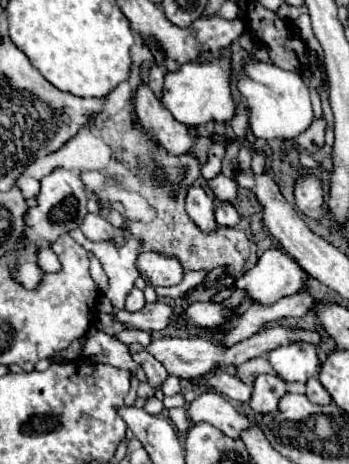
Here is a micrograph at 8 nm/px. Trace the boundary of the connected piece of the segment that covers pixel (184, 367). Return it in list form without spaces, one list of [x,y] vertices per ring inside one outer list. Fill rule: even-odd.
[[[275,327],[275,329],[265,329],[261,333],[251,335],[249,339],[231,345],[231,347],[223,347],[223,345],[215,345],[203,337],[169,337],[169,339],[157,339],[151,341],[147,345],[147,351],[169,371],[169,375],[181,377],[181,379],[193,379],[193,377],[201,377],[207,375],[209,371],[217,369],[217,367],[229,367],[229,365],[241,365],[247,359],[265,355],[267,351],[279,347],[279,345],[287,345],[291,341],[305,341],[305,343],[313,343],[317,345],[321,341],[321,335],[317,331],[303,331],[303,329],[283,329],[283,327]]]

